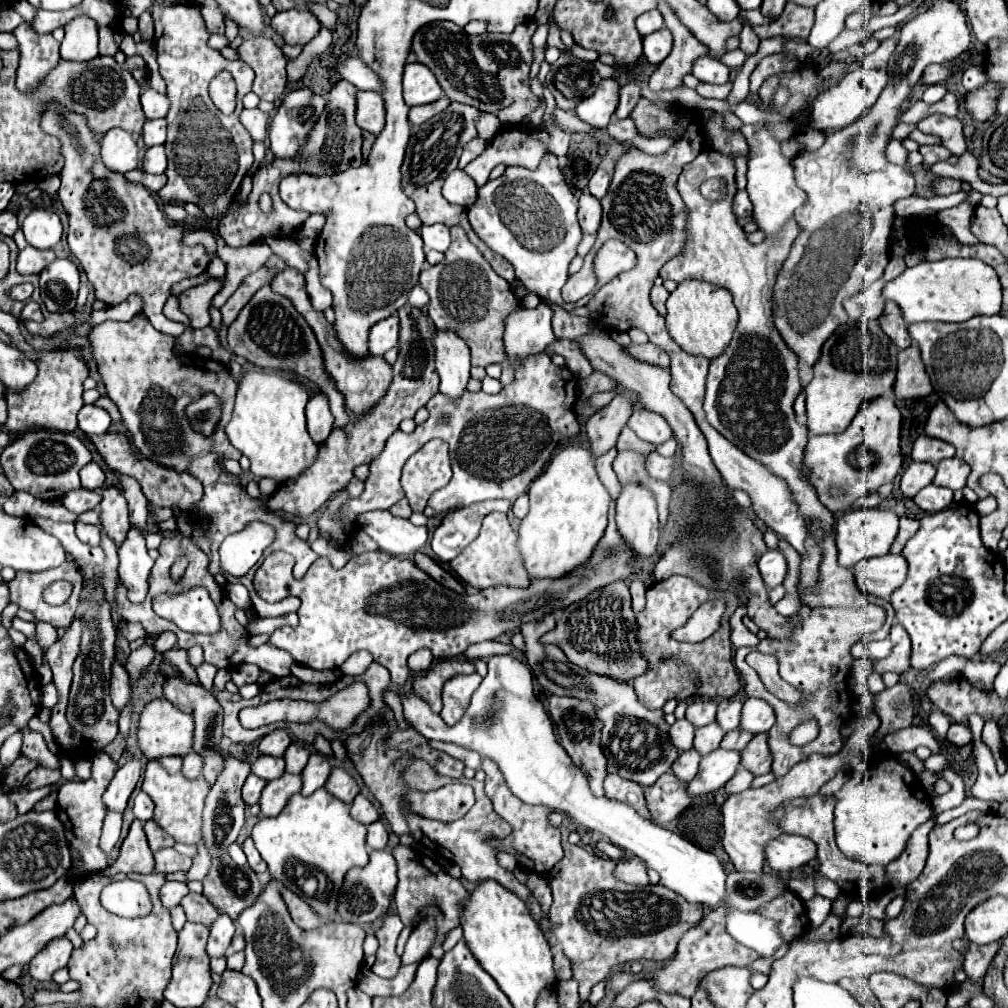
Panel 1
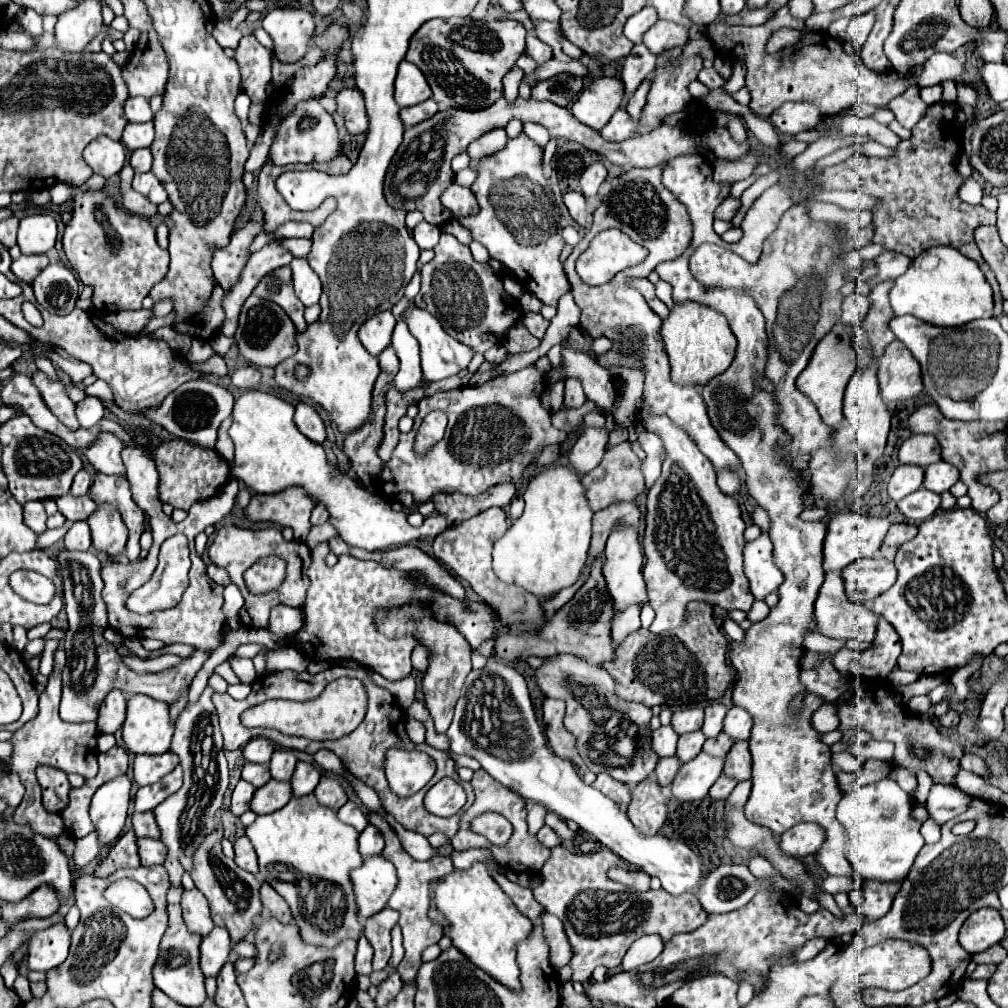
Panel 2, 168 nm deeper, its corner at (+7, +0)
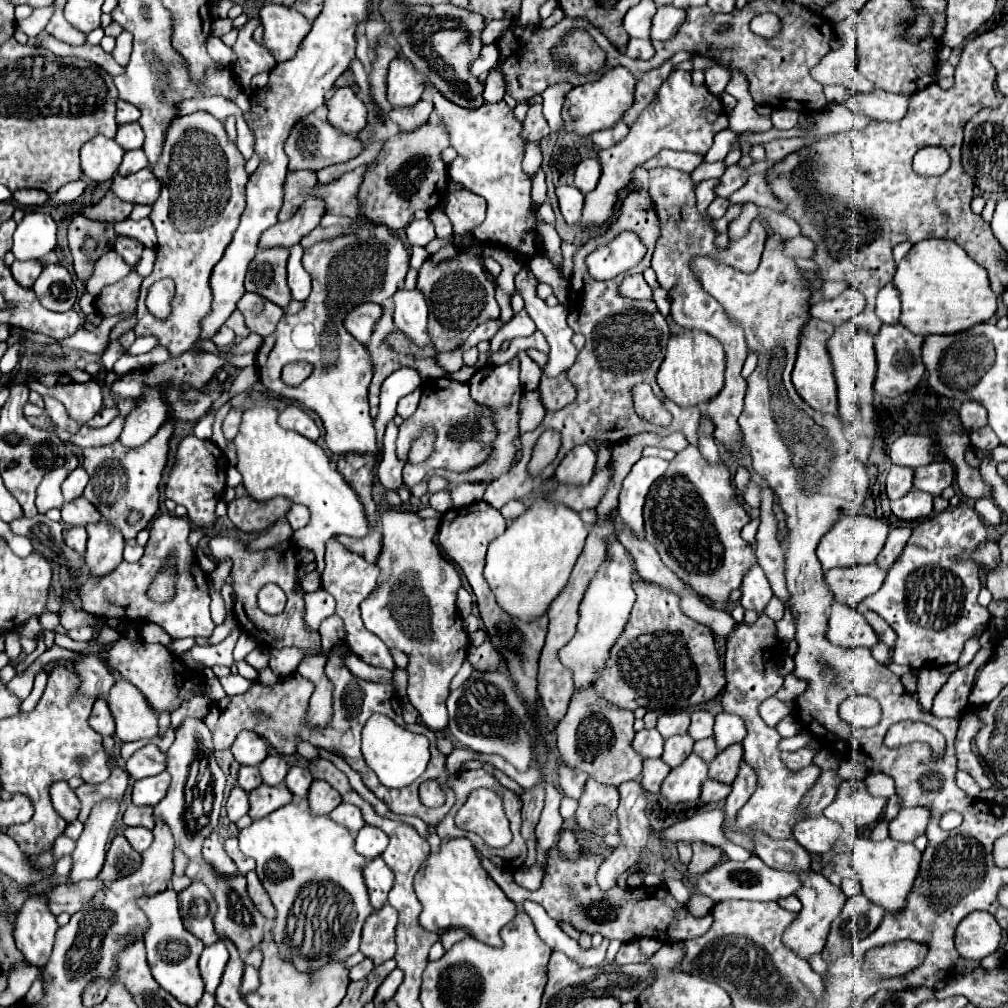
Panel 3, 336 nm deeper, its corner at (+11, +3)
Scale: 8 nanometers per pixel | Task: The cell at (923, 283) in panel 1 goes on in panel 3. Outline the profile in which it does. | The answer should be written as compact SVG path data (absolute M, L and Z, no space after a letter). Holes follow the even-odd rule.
M924 239L914 243L908 255L898 263L894 285L898 285L902 295L902 313L898 321L914 335L954 335L974 327L976 323L988 321L996 313L996 295L990 289L988 271L980 267L958 243L948 239Z

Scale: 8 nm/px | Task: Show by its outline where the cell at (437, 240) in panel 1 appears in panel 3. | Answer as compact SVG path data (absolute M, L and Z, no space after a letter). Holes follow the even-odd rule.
M414 219L408 227L406 227L406 235L410 245L428 245L436 233L434 233L434 223L430 219Z

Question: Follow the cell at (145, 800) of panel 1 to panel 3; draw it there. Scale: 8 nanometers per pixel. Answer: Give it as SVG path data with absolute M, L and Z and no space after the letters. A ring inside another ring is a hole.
M166 771L154 775L154 777L146 777L136 781L134 791L132 791L132 803L134 805L158 805L166 791L170 787L170 775Z

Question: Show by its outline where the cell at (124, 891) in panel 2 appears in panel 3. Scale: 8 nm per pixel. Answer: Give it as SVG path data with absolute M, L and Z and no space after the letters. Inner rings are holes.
M166 889L154 897L140 897L138 907L148 917L148 931L144 935L146 951L148 951L148 965L152 969L152 977L158 981L162 989L166 989L174 999L188 1007L196 1007L204 993L204 981L198 973L198 959L204 951L204 943L196 939L186 927L182 925L182 917L178 911L178 899L174 889Z

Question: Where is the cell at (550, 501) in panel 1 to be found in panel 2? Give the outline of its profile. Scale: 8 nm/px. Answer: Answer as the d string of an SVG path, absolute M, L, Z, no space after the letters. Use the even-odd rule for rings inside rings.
M564 464L548 466L534 476L522 498L526 502L522 516L494 544L494 572L500 580L512 582L534 596L552 596L578 580L592 538L594 512L580 474Z

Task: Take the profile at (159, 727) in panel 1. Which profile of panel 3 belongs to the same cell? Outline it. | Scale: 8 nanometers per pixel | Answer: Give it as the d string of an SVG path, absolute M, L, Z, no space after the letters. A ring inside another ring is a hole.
M118 679L108 693L108 707L116 723L116 737L126 741L152 739L158 733L158 715L148 709L144 695L126 679Z

